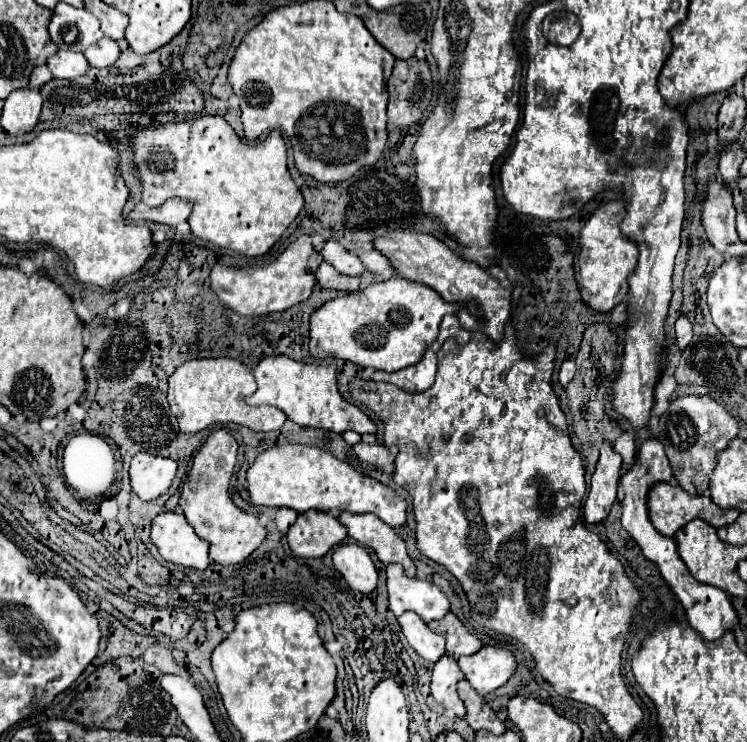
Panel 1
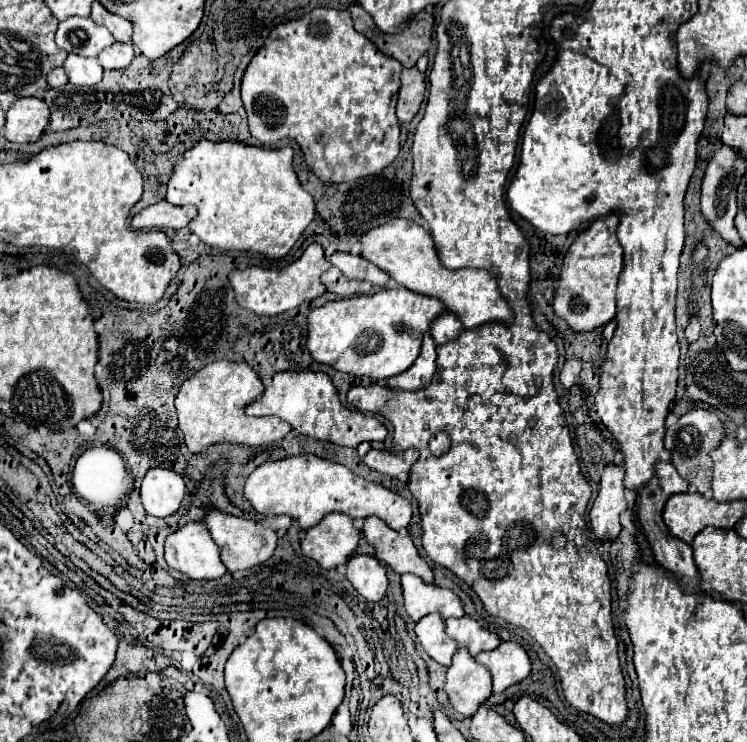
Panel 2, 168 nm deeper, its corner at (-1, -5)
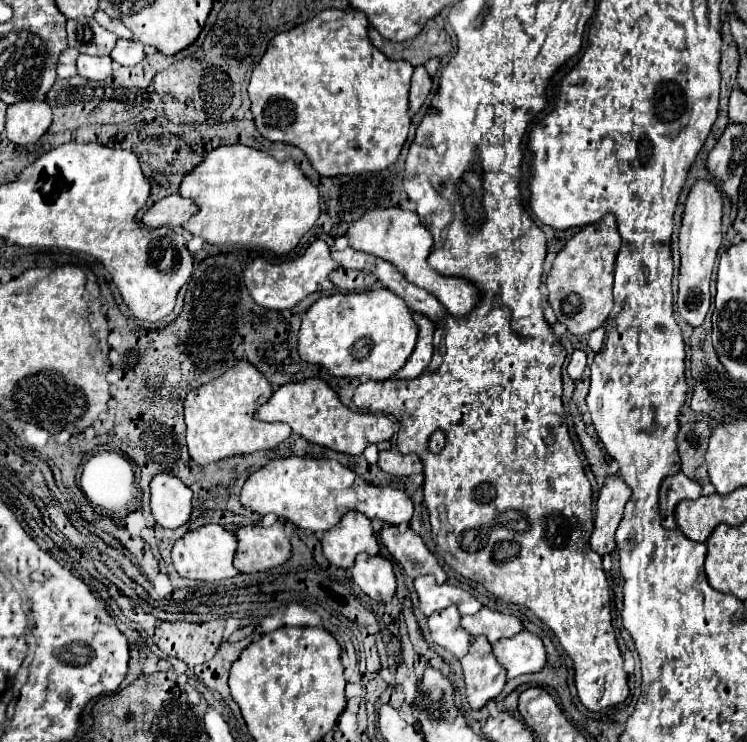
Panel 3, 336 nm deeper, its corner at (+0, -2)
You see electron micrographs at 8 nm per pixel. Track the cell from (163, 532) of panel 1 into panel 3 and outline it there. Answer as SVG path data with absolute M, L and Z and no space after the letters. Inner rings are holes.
M204 525L198 529L188 531L180 537L172 547L172 563L176 571L186 579L200 579L200 581L220 581L226 577L238 575L236 567L232 565L232 557L236 551L236 537L220 527L220 525Z

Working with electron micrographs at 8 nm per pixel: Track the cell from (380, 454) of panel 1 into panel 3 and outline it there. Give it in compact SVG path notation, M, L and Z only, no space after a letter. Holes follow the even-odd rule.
M396 449L390 451L380 451L378 455L378 467L390 475L412 475L412 473L422 473L422 461L418 459L416 453L400 453Z

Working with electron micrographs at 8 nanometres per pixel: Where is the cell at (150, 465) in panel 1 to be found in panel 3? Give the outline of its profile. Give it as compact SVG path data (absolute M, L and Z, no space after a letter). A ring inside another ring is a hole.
M158 473L150 481L150 509L158 525L176 529L190 519L192 491L170 473Z

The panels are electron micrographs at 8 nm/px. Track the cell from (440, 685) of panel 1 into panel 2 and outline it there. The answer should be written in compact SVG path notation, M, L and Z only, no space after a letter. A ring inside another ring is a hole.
M459 648L453 656L451 668L447 670L445 692L457 712L471 716L493 694L491 674L483 664L475 662L467 648Z

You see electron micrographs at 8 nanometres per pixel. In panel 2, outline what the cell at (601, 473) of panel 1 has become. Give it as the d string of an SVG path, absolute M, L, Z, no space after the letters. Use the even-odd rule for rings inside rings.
M609 464L603 470L599 482L599 494L589 512L591 528L601 542L611 542L619 536L621 524L619 516L627 510L627 500L623 494L623 466Z

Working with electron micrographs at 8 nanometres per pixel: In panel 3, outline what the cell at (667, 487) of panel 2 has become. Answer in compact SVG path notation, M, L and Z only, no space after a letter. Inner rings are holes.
M682 471L676 475L670 475L660 485L660 517L664 529L676 529L674 521L674 507L682 499L696 499L702 495L702 487L688 479Z

